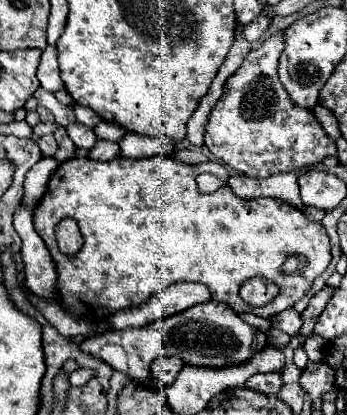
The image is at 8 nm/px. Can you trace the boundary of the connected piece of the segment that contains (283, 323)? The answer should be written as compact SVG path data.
M295 309L293 311L283 311L283 315L275 315L275 319L273 319L273 327L289 333L291 337L299 335L301 325L303 325L303 319Z

